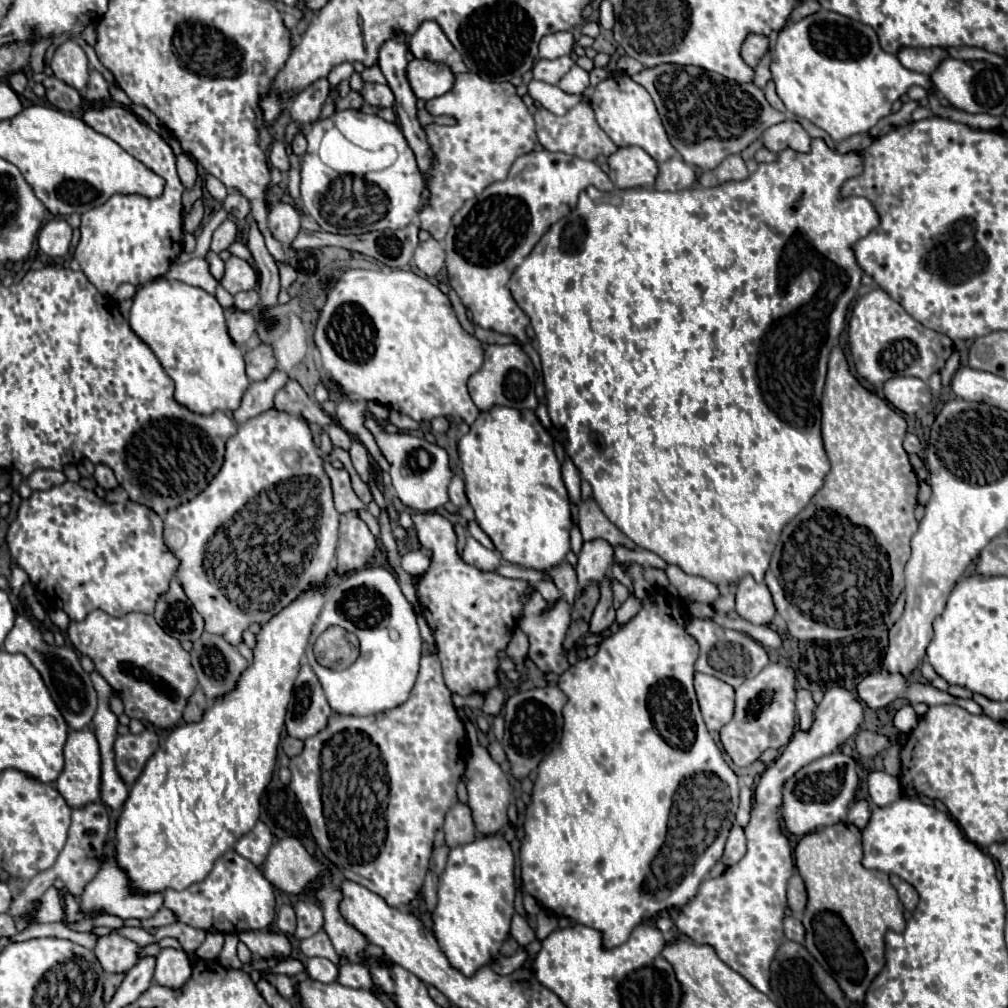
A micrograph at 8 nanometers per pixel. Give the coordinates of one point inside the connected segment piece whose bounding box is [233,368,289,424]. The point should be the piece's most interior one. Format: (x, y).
(259, 397)

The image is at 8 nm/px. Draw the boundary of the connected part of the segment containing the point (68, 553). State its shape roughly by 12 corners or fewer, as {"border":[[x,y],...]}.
{"border":[[77,482],[7,540],[75,622],[153,614],[179,570],[163,520]]}

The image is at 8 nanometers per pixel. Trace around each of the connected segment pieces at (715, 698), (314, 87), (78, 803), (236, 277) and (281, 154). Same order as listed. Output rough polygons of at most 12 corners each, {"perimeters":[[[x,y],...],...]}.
{"perimeters":[[[695,672],[695,692],[707,730],[733,718],[735,690]],[[321,78],[291,102],[297,122],[319,118],[329,96],[329,80]],[[91,728],[69,732],[55,780],[71,808],[101,798],[101,754]],[[245,260],[225,262],[221,284],[229,294],[253,290],[257,276]],[[283,142],[273,144],[269,160],[281,172],[289,170]]]}

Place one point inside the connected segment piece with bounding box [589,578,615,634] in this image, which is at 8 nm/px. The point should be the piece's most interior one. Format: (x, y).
(603, 614)

